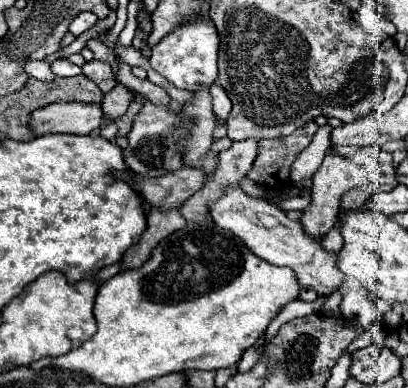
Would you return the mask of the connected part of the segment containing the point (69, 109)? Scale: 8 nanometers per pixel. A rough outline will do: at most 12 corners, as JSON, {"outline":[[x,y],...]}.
{"outline":[[49,104],[31,116],[37,136],[91,134],[101,104]]}

